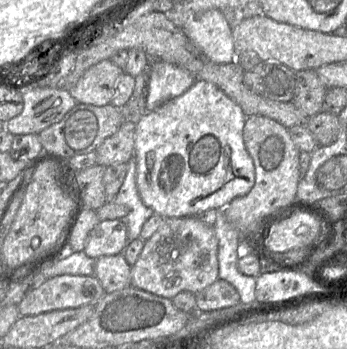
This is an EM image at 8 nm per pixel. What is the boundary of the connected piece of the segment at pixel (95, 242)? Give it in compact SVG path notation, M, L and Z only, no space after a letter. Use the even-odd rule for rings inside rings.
M101 220L89 233L84 252L88 257L97 259L122 254L127 244L127 228L122 220Z

